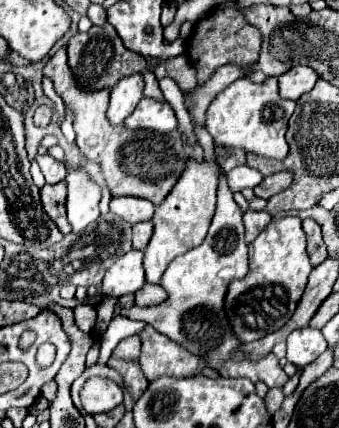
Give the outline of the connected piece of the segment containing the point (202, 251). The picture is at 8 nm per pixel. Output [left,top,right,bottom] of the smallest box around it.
[120,177,288,387]

